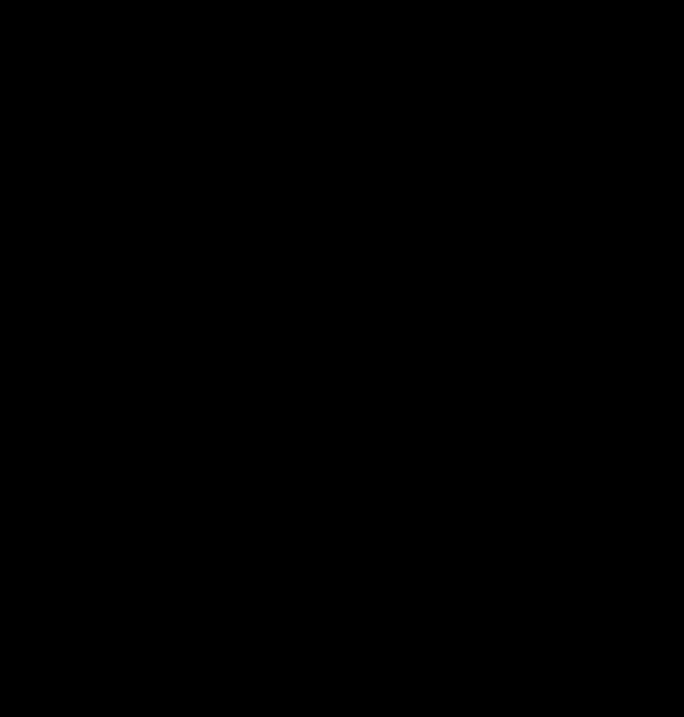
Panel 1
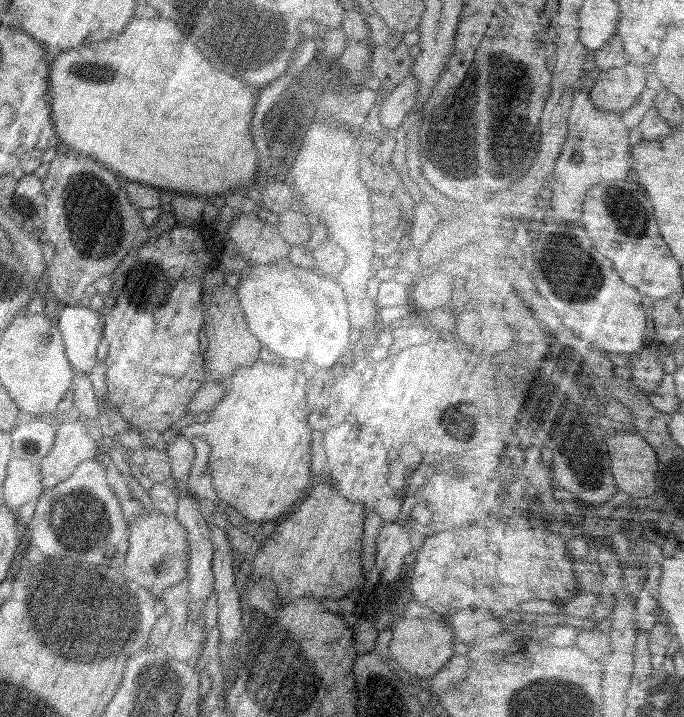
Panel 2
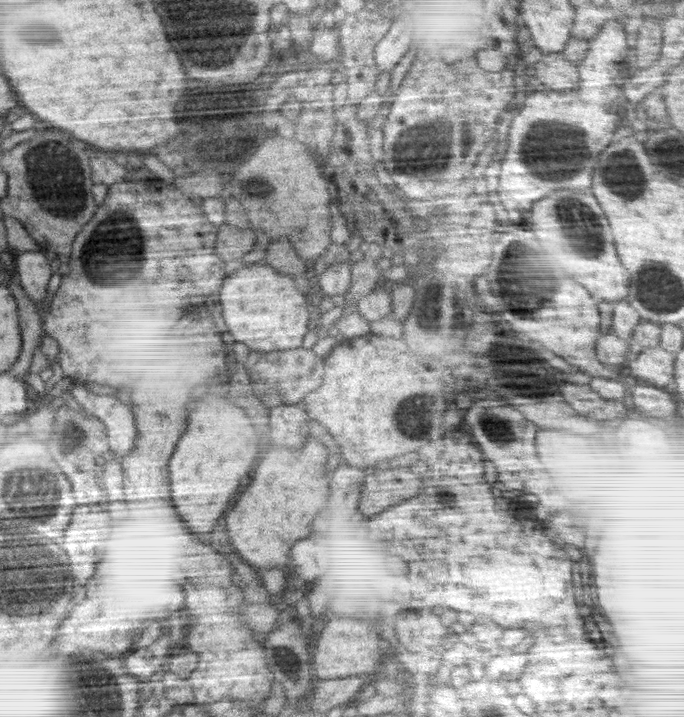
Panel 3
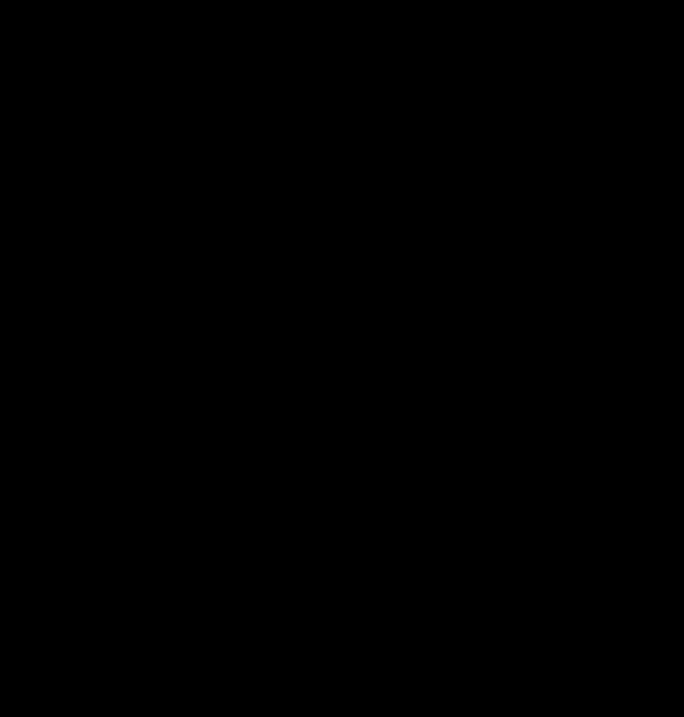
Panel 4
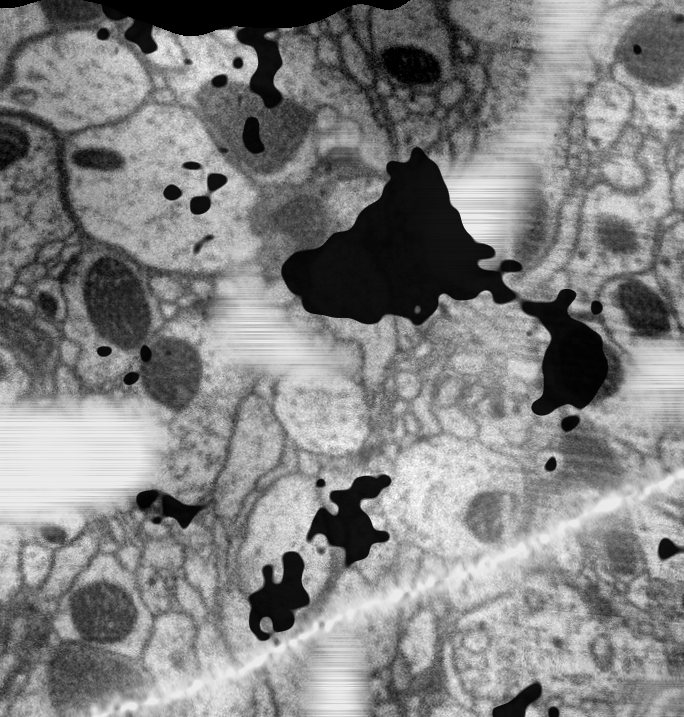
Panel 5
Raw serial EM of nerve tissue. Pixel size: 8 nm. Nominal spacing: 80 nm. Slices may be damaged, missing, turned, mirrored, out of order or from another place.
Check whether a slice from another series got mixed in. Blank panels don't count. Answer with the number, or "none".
none

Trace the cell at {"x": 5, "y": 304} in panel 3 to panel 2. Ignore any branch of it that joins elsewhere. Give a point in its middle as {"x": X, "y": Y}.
{"x": 30, "y": 361}

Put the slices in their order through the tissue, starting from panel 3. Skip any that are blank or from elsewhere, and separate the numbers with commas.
3, 5, 2

